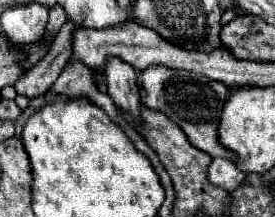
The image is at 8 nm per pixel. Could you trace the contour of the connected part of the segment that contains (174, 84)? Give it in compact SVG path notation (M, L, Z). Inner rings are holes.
M150 66L150 68L142 70L138 74L138 86L140 86L142 104L170 116L170 120L174 120L184 130L190 144L194 144L202 152L210 154L212 158L218 156L218 158L236 160L236 154L226 150L218 140L220 114L222 114L224 102L230 94L228 86L224 86L222 82L210 80L206 76L200 76L196 72L186 72L186 70L166 68L166 66Z

